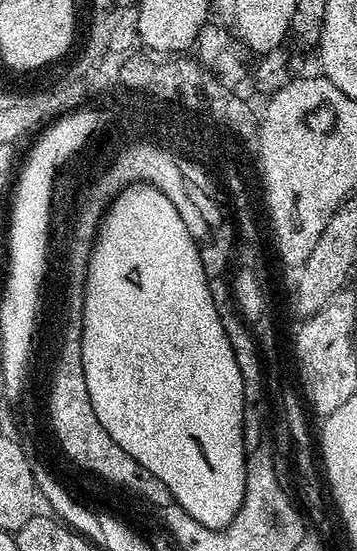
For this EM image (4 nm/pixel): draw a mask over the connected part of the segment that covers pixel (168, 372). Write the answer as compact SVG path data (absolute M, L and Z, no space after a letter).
M136 183L122 190L103 215L95 245L92 247L91 258L88 261L83 319L81 355L83 356L85 383L89 387L89 399L93 403L93 411L97 411L97 419L101 419L101 427L109 431L109 435L129 456L137 459L142 469L157 478L164 490L175 496L172 497L174 504L181 506L193 519L197 519L197 523L210 529L225 528L237 515L245 495L247 453L243 445L241 371L237 371L237 359L233 355L233 347L229 347L225 327L221 327L217 307L213 307L211 282L199 258L198 244L195 238L191 237L175 204L162 190L155 188L152 184Z

